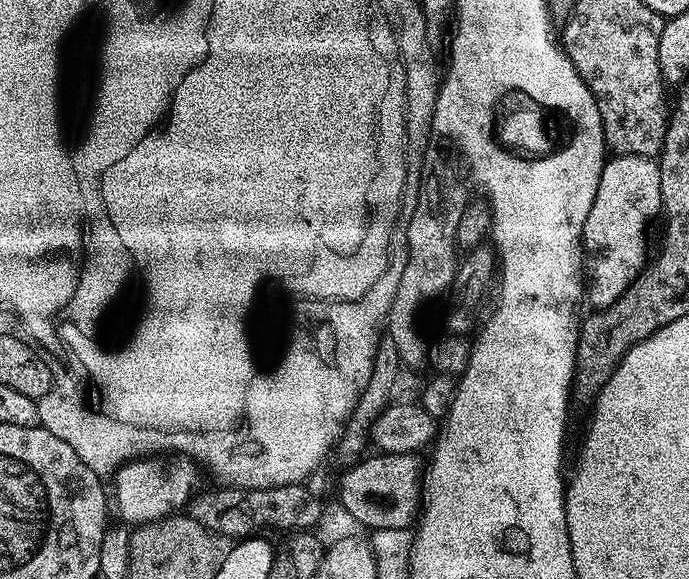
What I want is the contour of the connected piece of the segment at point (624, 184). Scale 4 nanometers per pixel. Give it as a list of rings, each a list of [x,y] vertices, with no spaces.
[[[619,154],[613,155],[607,161],[602,170],[602,178],[598,182],[598,194],[594,194],[594,202],[590,206],[590,214],[584,223],[584,272],[586,273],[586,300],[589,300],[593,305],[593,309],[608,308],[613,304],[622,293],[624,293],[641,272],[645,271],[646,259],[644,260],[644,235],[648,232],[648,223],[655,216],[659,217],[662,212],[662,186],[660,185],[660,166],[655,159],[647,156],[622,156]]]

